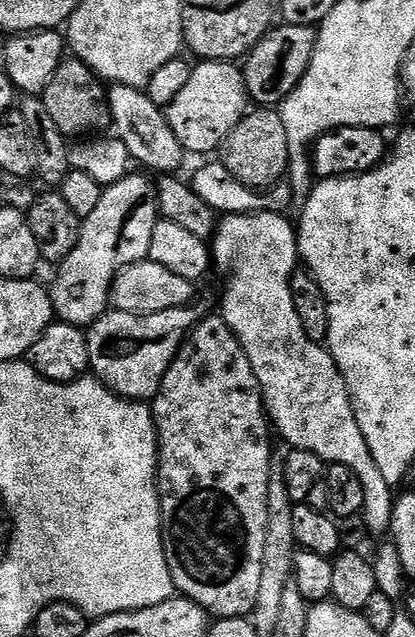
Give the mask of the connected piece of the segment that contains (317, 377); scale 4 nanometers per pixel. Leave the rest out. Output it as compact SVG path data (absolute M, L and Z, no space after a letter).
M271 213L229 214L219 219L210 242L210 253L215 269L228 270L232 277L232 283L224 294L222 317L234 336L238 336L254 368L260 395L264 398L264 408L275 433L280 433L289 442L289 447L314 452L314 456L326 464L350 468L358 480L362 480L362 513L369 535L387 535L392 529L394 487L382 480L382 472L378 472L378 464L374 464L374 456L370 456L366 436L362 436L362 428L358 428L358 420L354 416L352 396L335 360L321 343L306 336L306 328L302 328L302 320L298 320L298 308L294 308L294 296L290 296L290 280L298 268L298 230L286 219L284 214Z

